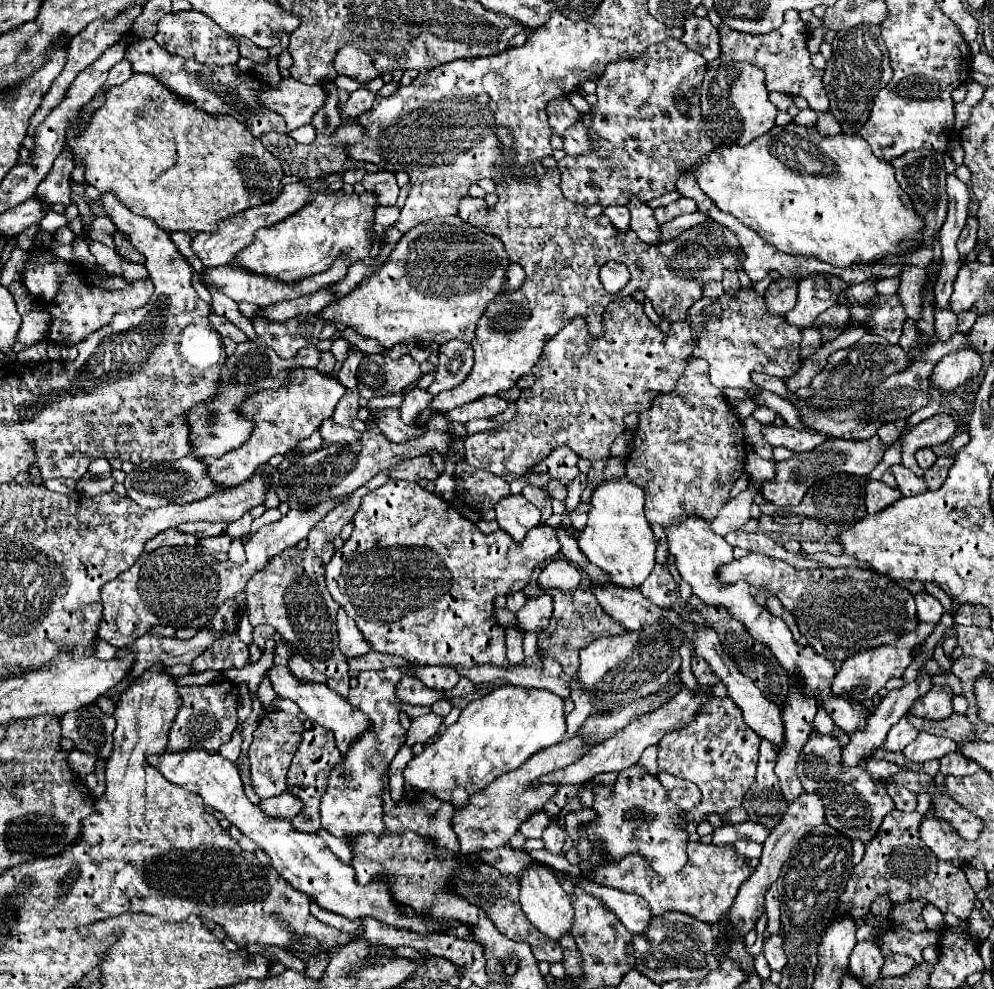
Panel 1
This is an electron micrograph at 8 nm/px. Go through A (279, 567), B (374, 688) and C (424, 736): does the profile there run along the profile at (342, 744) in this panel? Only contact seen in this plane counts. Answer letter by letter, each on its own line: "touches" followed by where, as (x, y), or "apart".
A: touches (335, 691)
B: touches (362, 711)
C: apart

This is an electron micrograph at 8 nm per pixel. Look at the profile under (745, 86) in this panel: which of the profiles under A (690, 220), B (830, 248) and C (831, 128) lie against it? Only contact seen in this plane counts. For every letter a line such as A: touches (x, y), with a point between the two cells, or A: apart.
A: apart
B: touches (747, 143)
C: apart

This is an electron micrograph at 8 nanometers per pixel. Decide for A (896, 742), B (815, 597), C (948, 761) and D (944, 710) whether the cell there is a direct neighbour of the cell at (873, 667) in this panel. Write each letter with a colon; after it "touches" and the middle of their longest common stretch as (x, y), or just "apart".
A: apart
B: touches (882, 644)
C: apart
D: apart

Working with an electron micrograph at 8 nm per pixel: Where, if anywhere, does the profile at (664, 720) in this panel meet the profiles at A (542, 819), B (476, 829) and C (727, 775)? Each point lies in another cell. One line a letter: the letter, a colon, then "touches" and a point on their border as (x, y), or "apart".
A: apart
B: touches (559, 769)
C: touches (684, 724)

